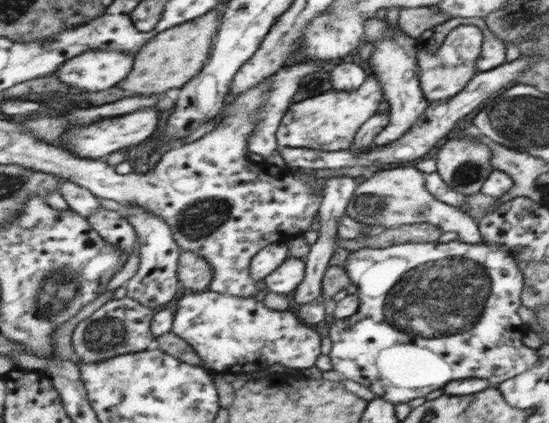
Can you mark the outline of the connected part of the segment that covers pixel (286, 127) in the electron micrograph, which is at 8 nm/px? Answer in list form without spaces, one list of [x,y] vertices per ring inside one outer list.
[[[367,63],[361,64],[365,71],[365,83],[355,92],[337,92],[331,89],[299,102],[293,101],[291,108],[285,111],[280,125],[277,126],[277,143],[283,147],[306,147],[321,151],[348,149],[360,126],[375,115],[379,103],[385,101],[373,68]]]

